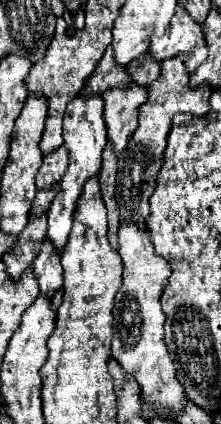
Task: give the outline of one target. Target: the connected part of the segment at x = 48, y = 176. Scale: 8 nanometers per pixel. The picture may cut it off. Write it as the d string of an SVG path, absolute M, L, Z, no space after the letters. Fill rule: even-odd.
M60 146L54 152L44 156L38 176L36 176L36 186L38 188L52 188L52 184L62 180L66 168L68 168L68 150L64 146Z

